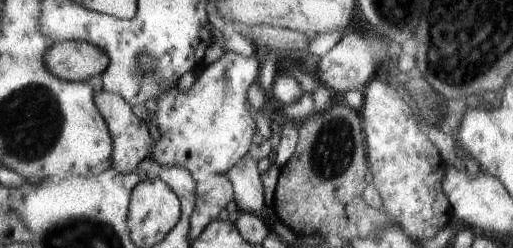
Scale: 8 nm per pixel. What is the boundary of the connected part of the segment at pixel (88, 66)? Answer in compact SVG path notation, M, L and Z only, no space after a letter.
M65 41L55 43L48 52L46 58L48 67L59 78L68 81L88 81L93 76L103 76L111 66L112 58L100 46L87 41Z

